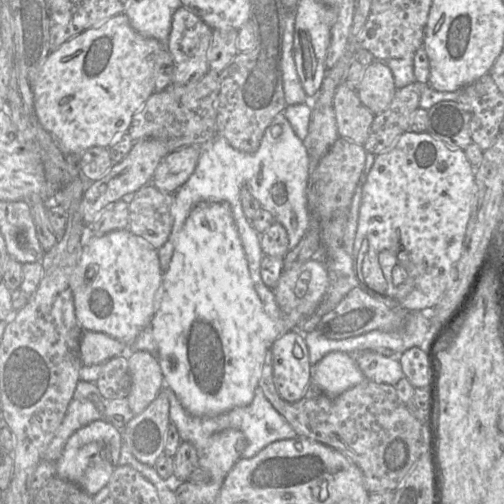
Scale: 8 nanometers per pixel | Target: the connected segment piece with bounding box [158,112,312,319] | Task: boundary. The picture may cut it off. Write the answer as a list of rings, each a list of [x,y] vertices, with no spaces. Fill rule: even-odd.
[[[282,112],[272,120],[254,153],[245,153],[233,148],[222,136],[216,136],[200,147],[201,154],[194,172],[174,193],[171,209],[173,228],[167,241],[158,249],[160,267],[164,272],[167,270],[177,236],[195,206],[203,202],[228,202],[246,255],[250,277],[264,310],[272,319],[282,319],[283,313],[275,300],[273,290],[267,287],[261,279],[260,263],[264,253],[260,246],[260,234],[252,227],[251,220],[245,217],[239,192],[241,187],[246,185],[262,209],[268,211],[275,221],[284,226],[288,235],[289,250],[292,250],[312,222],[312,214],[306,197],[310,177],[310,157],[307,147],[304,141],[296,135]]]

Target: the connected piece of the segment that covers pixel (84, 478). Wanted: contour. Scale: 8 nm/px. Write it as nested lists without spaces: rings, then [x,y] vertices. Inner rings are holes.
[[[93,421],[74,432],[66,442],[62,455],[55,462],[57,476],[94,495],[106,487],[119,465],[122,444],[120,429],[105,421]]]

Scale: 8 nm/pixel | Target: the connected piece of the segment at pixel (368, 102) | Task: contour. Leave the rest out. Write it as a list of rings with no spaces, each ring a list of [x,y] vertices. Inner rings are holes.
[[[374,61],[367,65],[356,91],[362,104],[375,116],[385,111],[397,91],[393,74],[387,63]]]

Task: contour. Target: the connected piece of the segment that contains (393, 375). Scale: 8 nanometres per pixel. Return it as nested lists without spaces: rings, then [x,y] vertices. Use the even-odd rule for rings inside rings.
[[[375,351],[358,352],[354,359],[366,380],[395,386],[405,377],[399,361]]]

